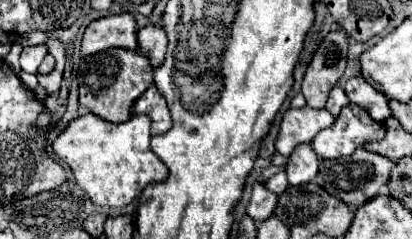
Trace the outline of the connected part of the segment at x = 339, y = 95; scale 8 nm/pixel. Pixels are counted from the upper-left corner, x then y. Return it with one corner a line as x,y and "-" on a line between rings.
334,87
334,89
330,91
330,97
328,97
328,103
326,103
326,109
328,109
332,115
340,115
340,109
342,109
344,105
348,105
348,103
350,103
350,101
348,101
344,89
342,89
342,87

